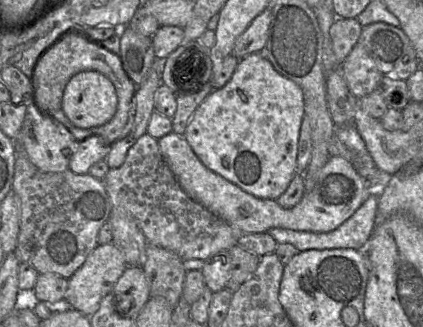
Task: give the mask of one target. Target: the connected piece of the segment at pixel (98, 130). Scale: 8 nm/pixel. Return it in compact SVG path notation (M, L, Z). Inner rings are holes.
M83 34L67 36L48 48L39 57L31 80L35 100L42 112L63 124L78 141L82 141L89 136L100 136L107 143L114 143L125 136L131 128L133 122L133 100L137 86L125 72L119 55L105 49L96 42L90 42ZM81 71L98 71L106 76L115 87L118 101L117 109L114 116L103 125L93 128L78 128L71 123L62 111L62 98L66 84L72 76Z

